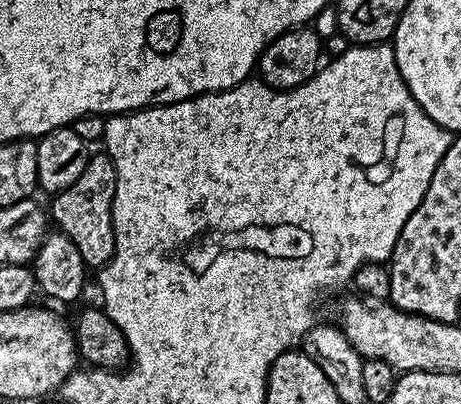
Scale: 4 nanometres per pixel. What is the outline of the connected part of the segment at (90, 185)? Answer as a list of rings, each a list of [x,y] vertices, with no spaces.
[[[94,153],[90,157],[87,168],[83,168],[79,180],[75,180],[75,184],[71,184],[71,188],[67,188],[62,194],[56,195],[52,199],[53,214],[51,210],[51,218],[57,221],[56,229],[60,233],[65,234],[71,240],[71,244],[75,244],[75,248],[79,248],[79,256],[83,256],[86,267],[104,268],[115,252],[115,232],[113,231],[113,197],[117,191],[117,172],[112,162],[109,161],[108,153]]]

